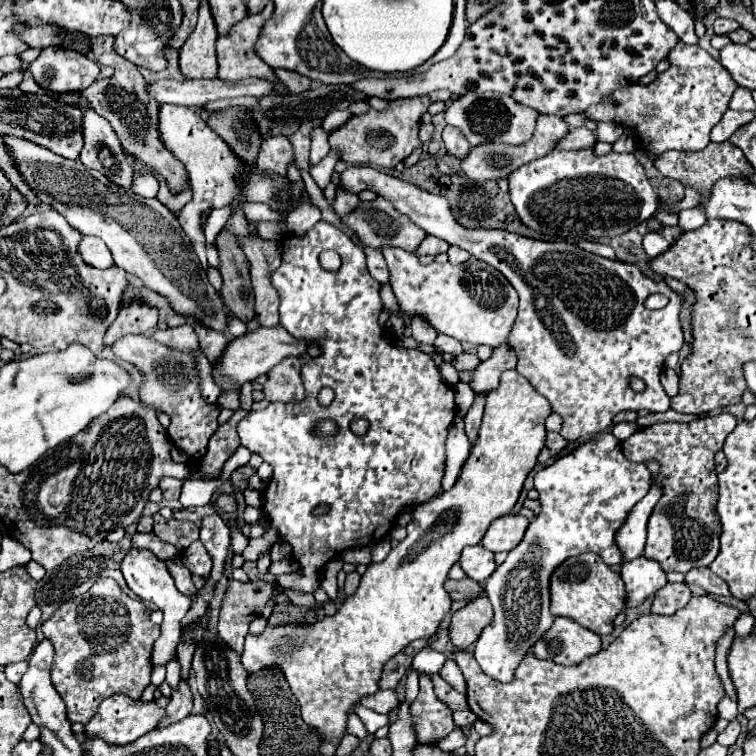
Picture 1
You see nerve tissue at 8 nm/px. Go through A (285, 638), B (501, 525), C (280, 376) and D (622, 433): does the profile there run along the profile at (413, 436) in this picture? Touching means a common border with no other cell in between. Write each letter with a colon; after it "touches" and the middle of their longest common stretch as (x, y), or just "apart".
A: touches (428, 500)
B: apart
C: touches (303, 388)
D: apart

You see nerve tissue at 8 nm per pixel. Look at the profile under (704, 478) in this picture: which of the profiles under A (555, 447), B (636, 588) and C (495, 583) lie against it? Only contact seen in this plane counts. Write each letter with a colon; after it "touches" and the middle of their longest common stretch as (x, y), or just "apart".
A: apart
B: touches (656, 561)
C: touches (627, 457)

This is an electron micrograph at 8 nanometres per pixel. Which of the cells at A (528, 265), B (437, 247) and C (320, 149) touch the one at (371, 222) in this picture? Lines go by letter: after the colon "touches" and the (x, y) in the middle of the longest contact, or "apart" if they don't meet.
A: touches (403, 214)
B: touches (421, 243)
C: apart

